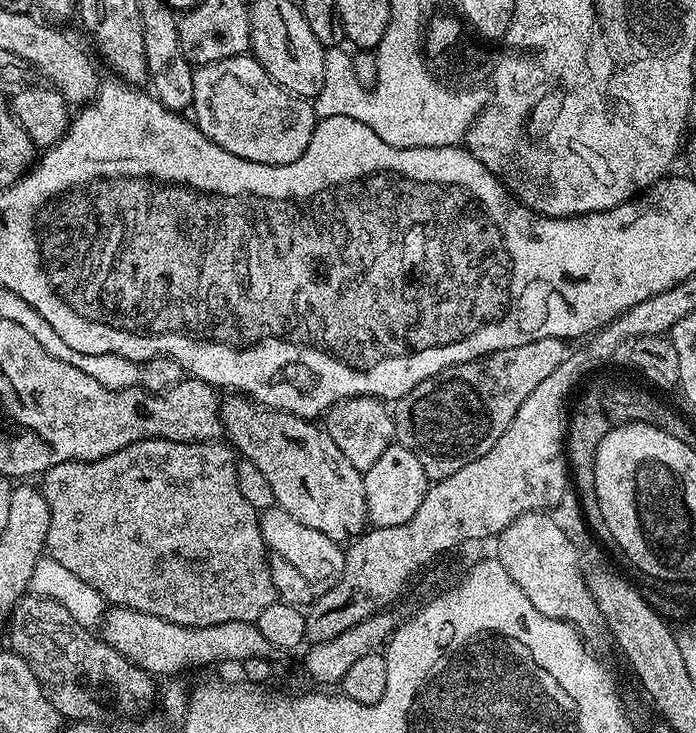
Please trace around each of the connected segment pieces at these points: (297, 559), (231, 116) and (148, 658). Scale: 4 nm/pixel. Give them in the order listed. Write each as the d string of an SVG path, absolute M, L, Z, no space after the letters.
M279 506L263 509L259 517L260 533L269 553L291 562L306 577L306 582L310 582L313 593L319 594L330 590L330 586L338 582L344 565L345 549L337 541L326 538L326 534L322 534L319 530L310 530L310 526L302 526L298 518L286 514L286 510L282 510Z
M231 56L201 64L193 71L194 123L222 150L259 164L289 164L306 150L316 129L316 109L307 99L293 96L266 74L255 56Z
M115 606L107 610L103 640L114 646L114 650L122 653L129 662L151 672L156 678L175 677L184 667L192 668L195 664L212 664L215 660L242 662L246 658L269 658L274 652L270 642L262 638L262 630L258 630L255 624L222 622L218 626L183 628L174 622L166 622L166 618L138 610Z

